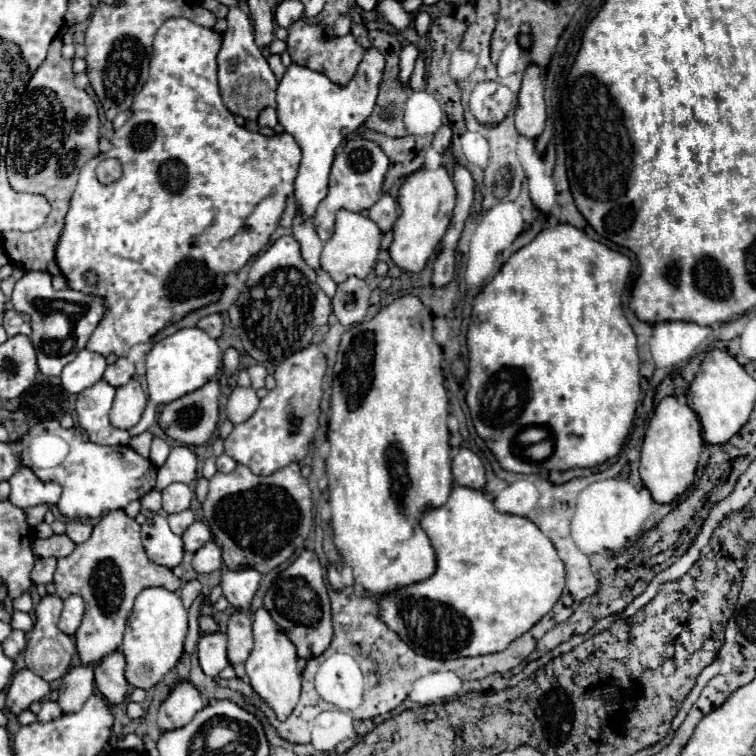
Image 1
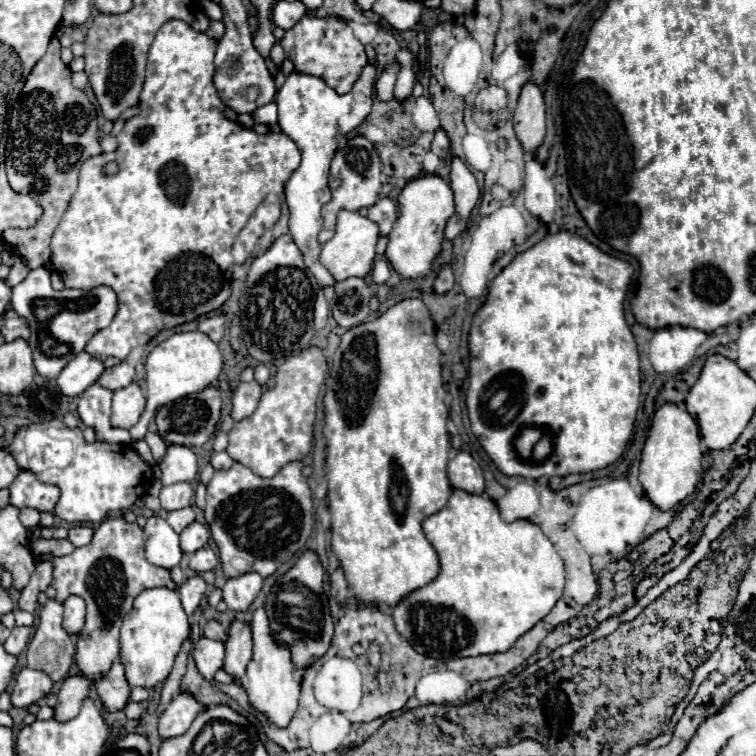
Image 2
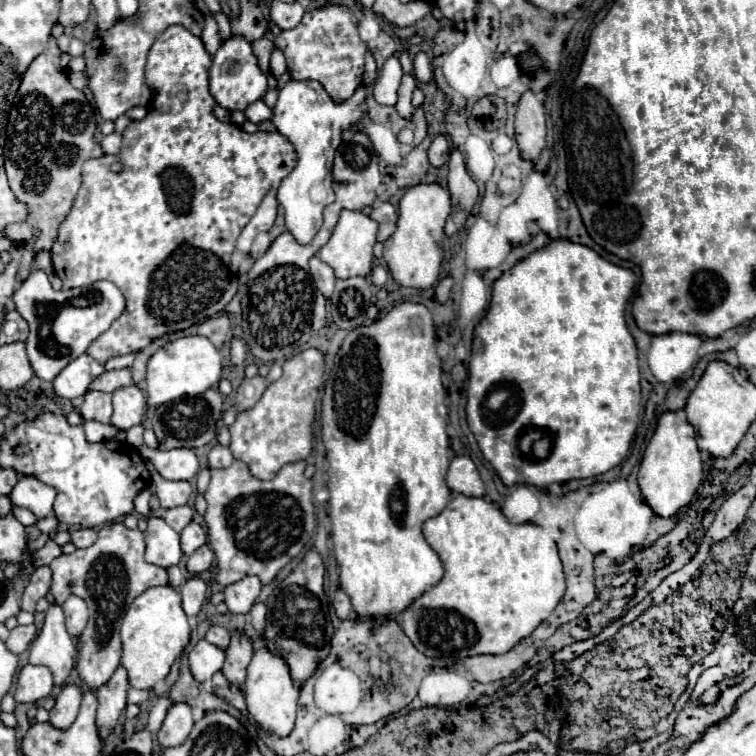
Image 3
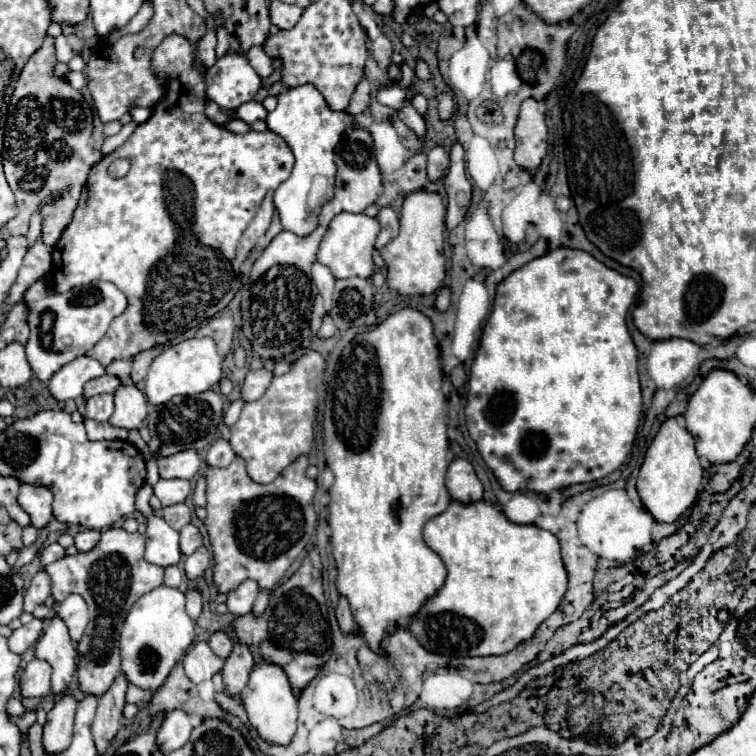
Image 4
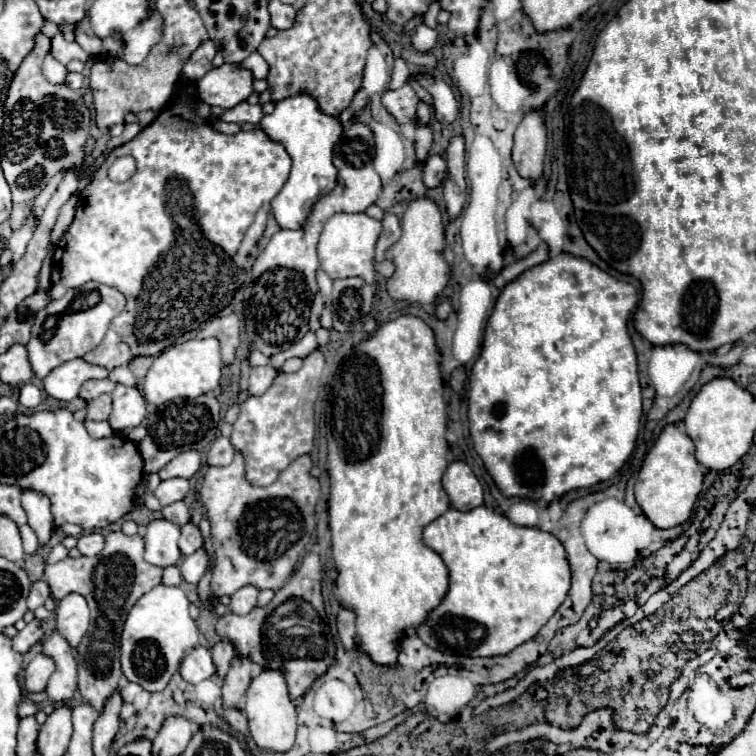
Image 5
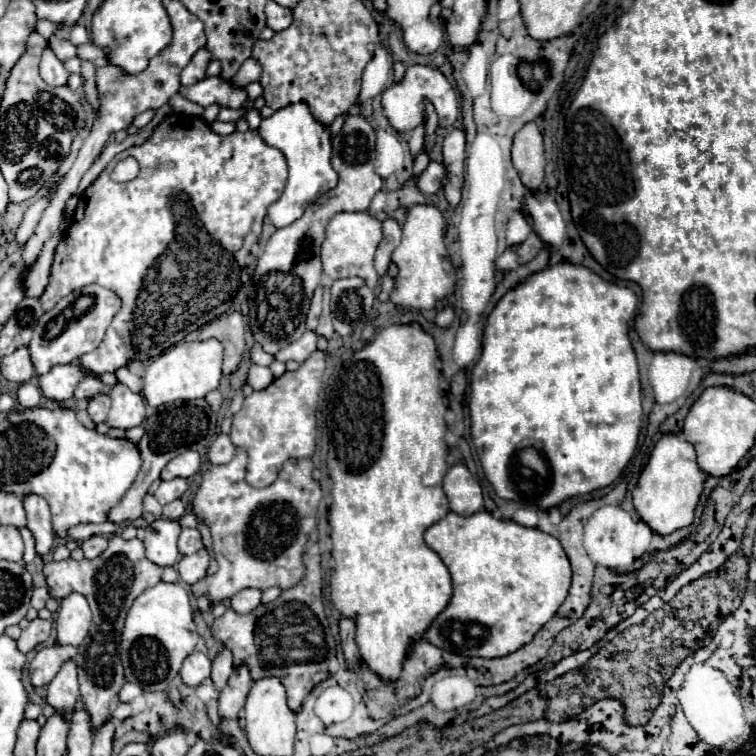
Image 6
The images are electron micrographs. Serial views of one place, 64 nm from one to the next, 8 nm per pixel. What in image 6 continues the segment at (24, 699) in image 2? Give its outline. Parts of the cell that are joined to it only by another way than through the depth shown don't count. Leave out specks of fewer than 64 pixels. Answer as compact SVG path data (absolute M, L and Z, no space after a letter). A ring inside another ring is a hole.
M46 646L30 662L30 682L34 688L46 686L62 666L62 660L76 656L74 646Z

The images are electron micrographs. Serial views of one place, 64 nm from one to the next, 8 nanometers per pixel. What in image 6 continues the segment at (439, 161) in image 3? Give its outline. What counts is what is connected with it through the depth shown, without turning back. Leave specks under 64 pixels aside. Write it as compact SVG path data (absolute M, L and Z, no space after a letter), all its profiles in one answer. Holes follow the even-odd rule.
M430 162L428 168L418 178L418 188L424 194L434 194L434 192L438 192L442 188L444 176L446 176L446 168L440 162Z

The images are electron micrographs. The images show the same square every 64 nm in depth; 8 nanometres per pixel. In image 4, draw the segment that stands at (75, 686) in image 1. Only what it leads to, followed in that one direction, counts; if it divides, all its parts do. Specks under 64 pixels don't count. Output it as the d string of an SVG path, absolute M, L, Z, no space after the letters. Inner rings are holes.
M66 692L56 700L54 708L48 712L48 722L44 724L44 734L42 734L42 744L48 752L52 754L62 752L70 744L76 706L78 700L70 692Z

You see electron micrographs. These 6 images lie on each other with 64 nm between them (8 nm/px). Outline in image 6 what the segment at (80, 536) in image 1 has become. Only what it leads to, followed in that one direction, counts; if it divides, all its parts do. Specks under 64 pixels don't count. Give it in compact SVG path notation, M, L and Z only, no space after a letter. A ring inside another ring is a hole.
M94 534L86 542L80 542L80 548L84 550L84 556L86 558L100 556L106 550L106 546L108 546L108 540L104 536L100 536L100 534Z

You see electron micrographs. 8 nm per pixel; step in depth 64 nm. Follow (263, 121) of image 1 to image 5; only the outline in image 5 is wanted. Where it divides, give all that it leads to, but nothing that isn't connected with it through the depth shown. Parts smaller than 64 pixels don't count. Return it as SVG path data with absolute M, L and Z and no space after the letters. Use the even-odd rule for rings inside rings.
M240 102L238 106L226 110L222 114L222 120L224 122L238 122L238 124L244 124L244 122L256 124L256 122L262 120L262 116L264 116L264 112L258 104L254 106L254 104L248 104L248 102Z

